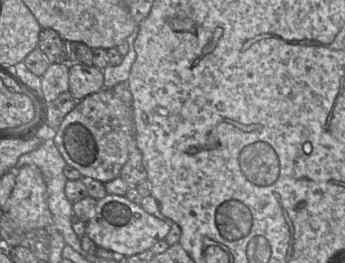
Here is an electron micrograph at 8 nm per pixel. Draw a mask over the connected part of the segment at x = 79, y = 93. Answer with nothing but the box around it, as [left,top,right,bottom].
[69,63,104,100]

